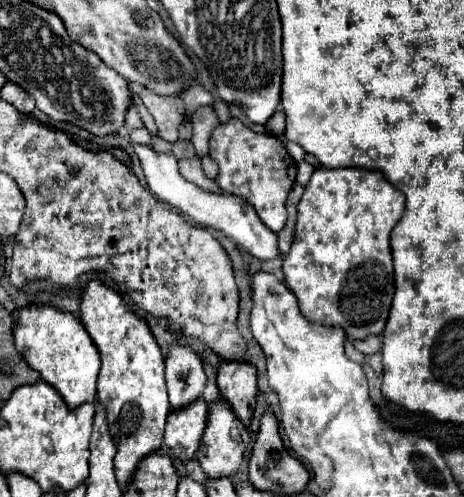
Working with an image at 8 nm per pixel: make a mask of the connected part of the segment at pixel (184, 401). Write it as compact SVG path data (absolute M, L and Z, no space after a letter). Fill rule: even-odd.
M174 346L166 356L166 384L172 410L180 410L202 398L206 374L202 360L188 346Z

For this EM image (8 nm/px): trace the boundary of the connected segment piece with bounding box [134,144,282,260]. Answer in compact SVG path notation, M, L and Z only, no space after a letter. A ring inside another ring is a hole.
M134 144L134 148L136 148L136 154L138 154L140 162L142 162L148 188L160 200L164 200L166 204L178 208L182 214L190 216L194 222L200 222L206 228L222 232L228 240L232 240L236 246L240 246L244 252L248 252L250 256L254 256L258 260L274 260L274 258L282 256L282 252L278 248L278 236L270 228L266 228L262 220L258 220L256 210L244 198L224 194L224 192L222 194L208 192L208 190L188 182L178 172L176 158L172 154L158 154L152 148L138 146L138 144Z

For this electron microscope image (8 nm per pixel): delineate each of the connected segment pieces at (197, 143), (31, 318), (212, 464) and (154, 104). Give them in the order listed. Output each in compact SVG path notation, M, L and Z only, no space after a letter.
M200 106L194 112L192 118L192 126L194 126L194 136L192 136L192 144L198 152L198 156L206 156L208 154L208 140L212 130L218 126L218 116L214 112L212 106Z
M50 306L24 308L20 310L18 326L14 328L14 340L16 350L42 376L44 382L60 392L70 410L78 408L84 402L94 402L100 354L78 316L70 312L60 312Z
M220 398L210 406L208 414L208 424L206 432L202 436L200 450L196 452L196 458L206 472L210 480L220 480L220 478L232 478L240 470L240 464L244 460L244 450L250 444L250 430L234 416L234 412L228 408L228 404Z
M146 90L142 92L142 102L156 120L158 136L168 142L178 141L179 126L185 117L185 107L180 96L158 96Z

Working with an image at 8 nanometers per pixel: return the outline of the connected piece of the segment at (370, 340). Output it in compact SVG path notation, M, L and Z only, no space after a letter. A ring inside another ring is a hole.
M368 336L368 338L364 338L364 340L356 340L354 346L356 346L362 354L374 354L374 352L378 352L378 350L382 348L382 340L380 340L380 336Z

